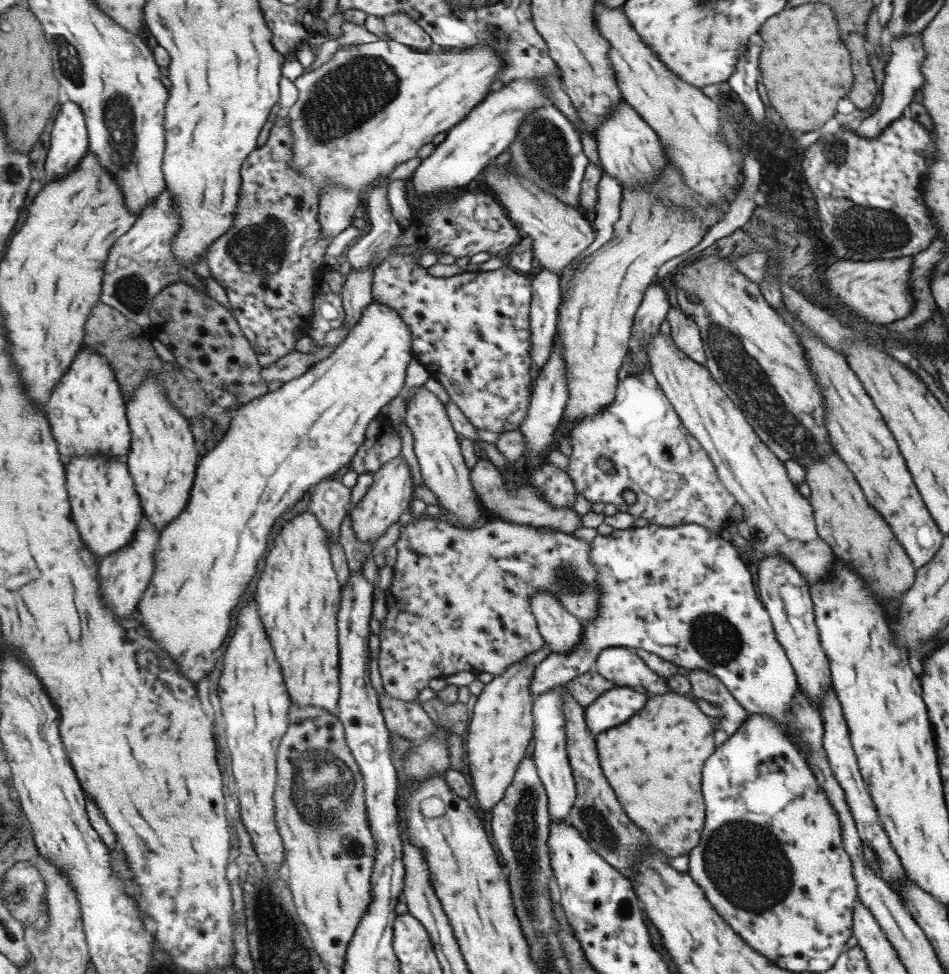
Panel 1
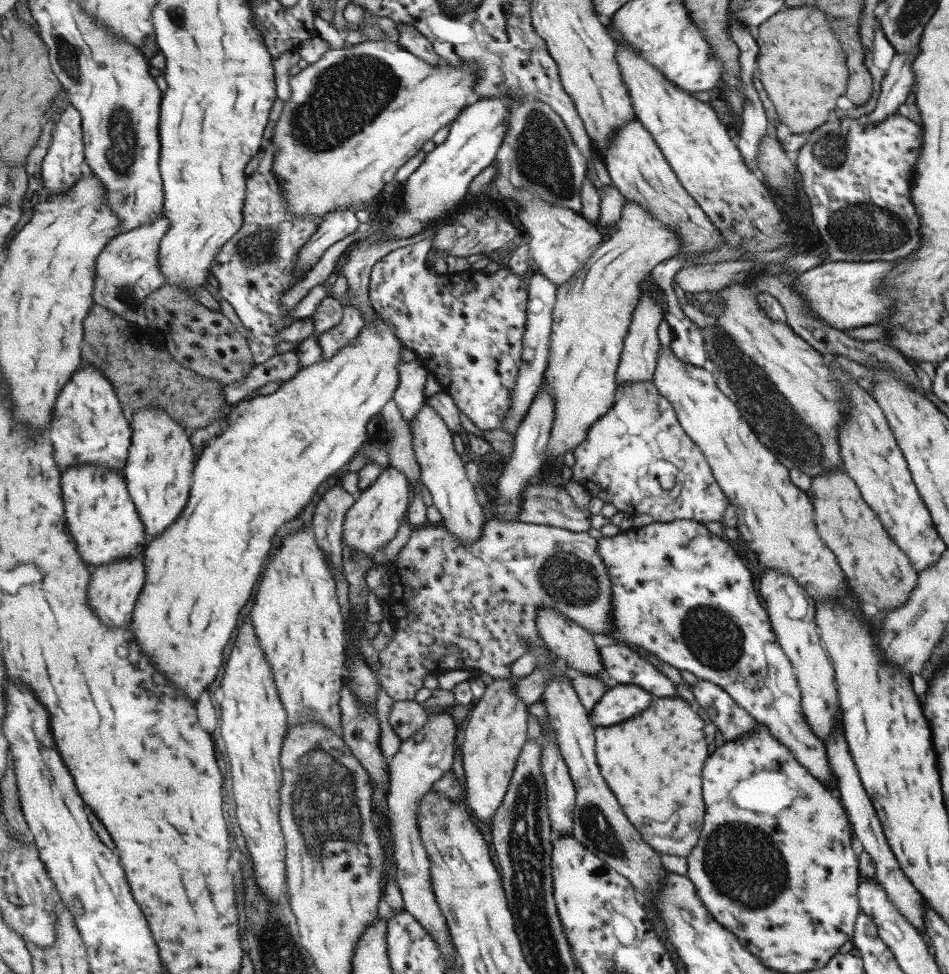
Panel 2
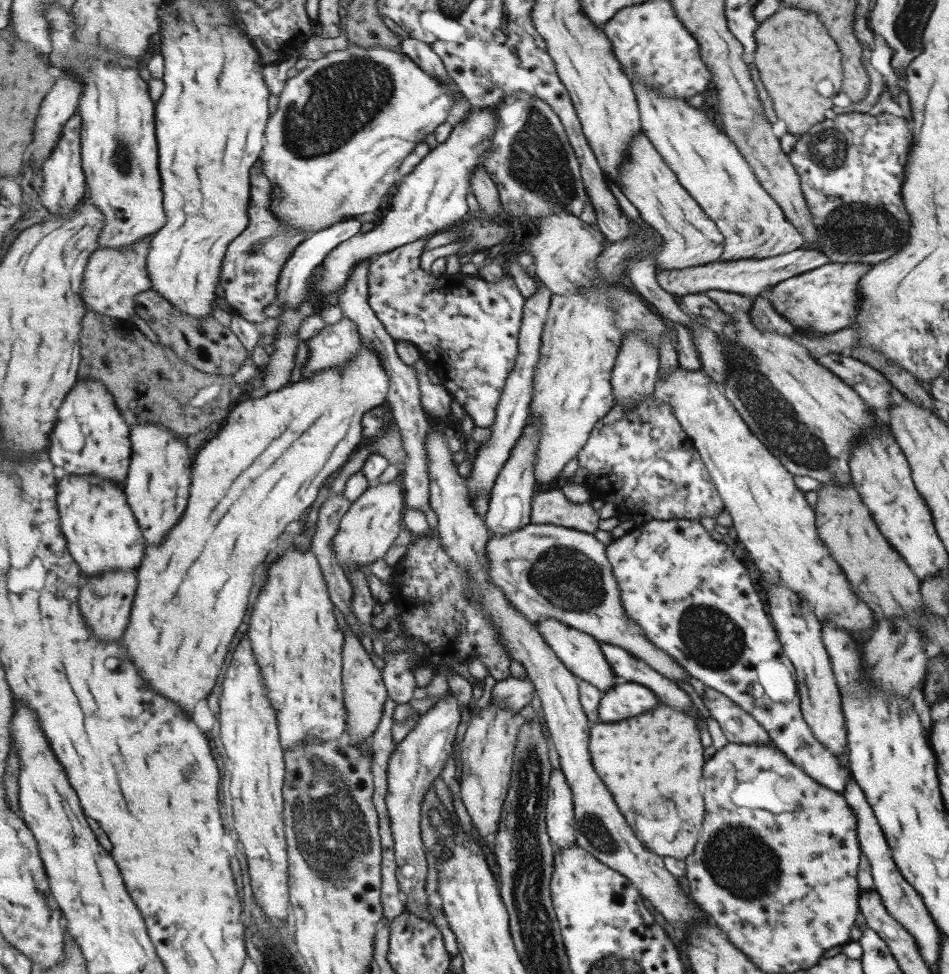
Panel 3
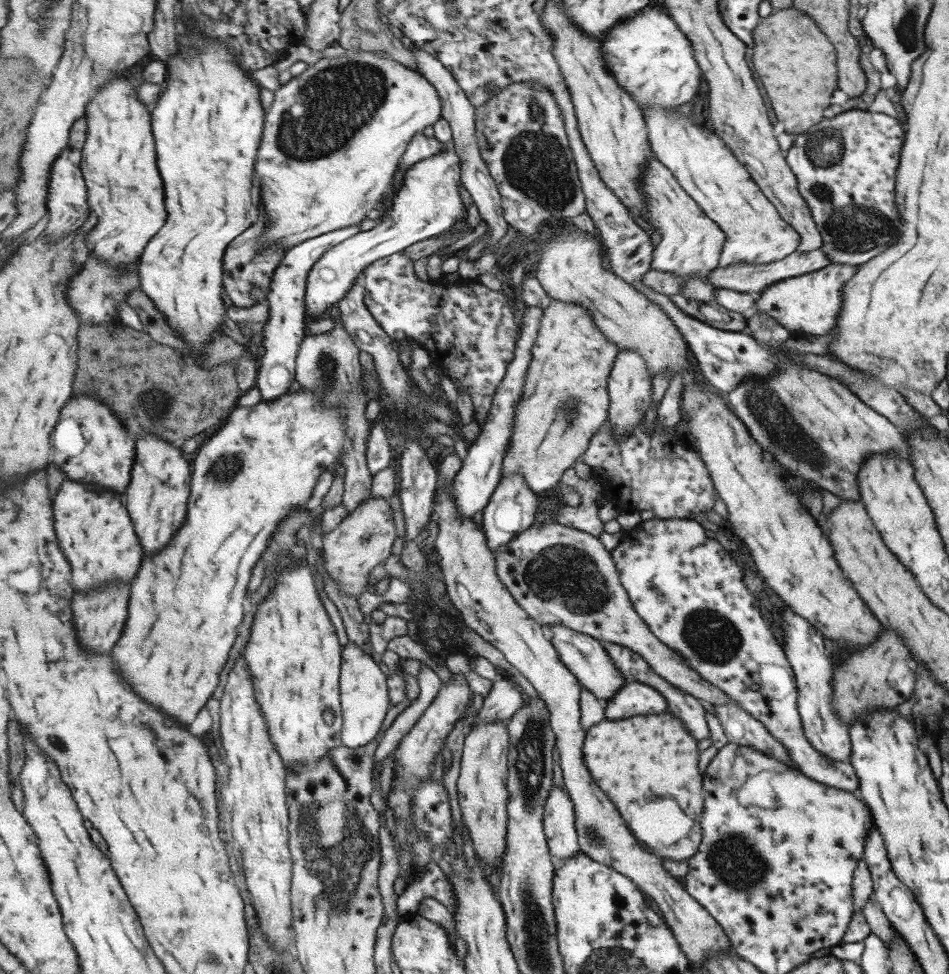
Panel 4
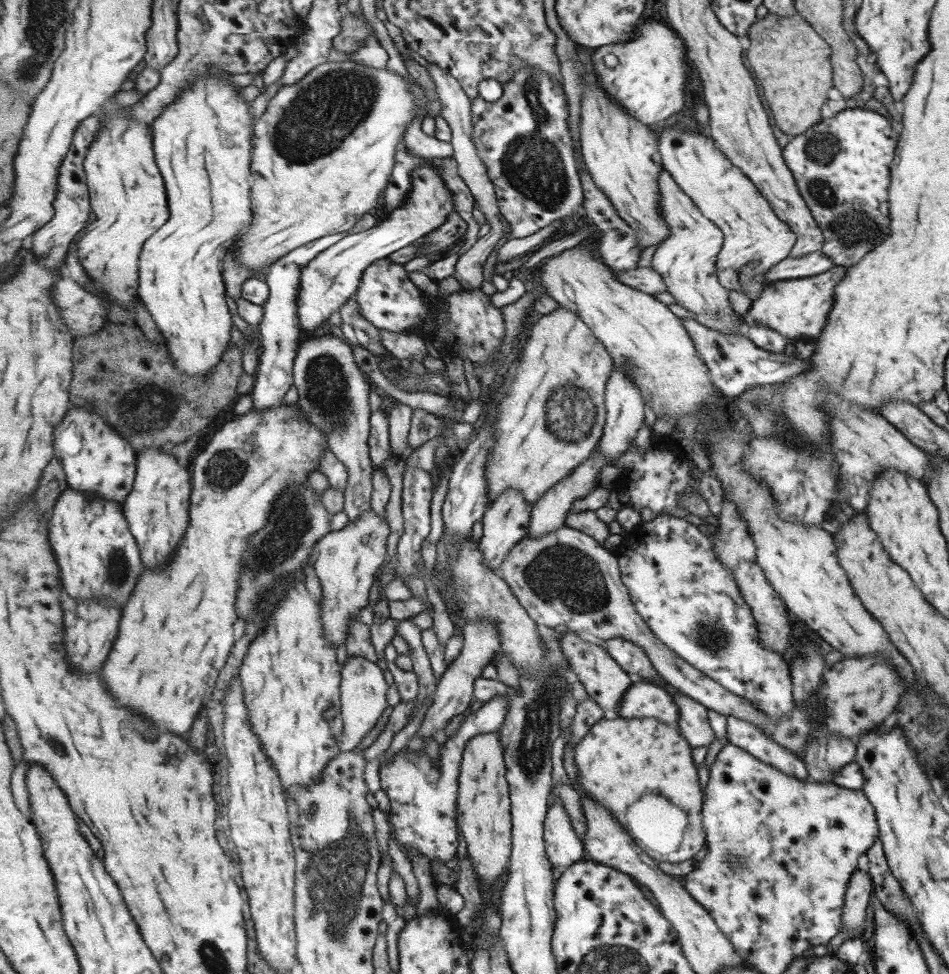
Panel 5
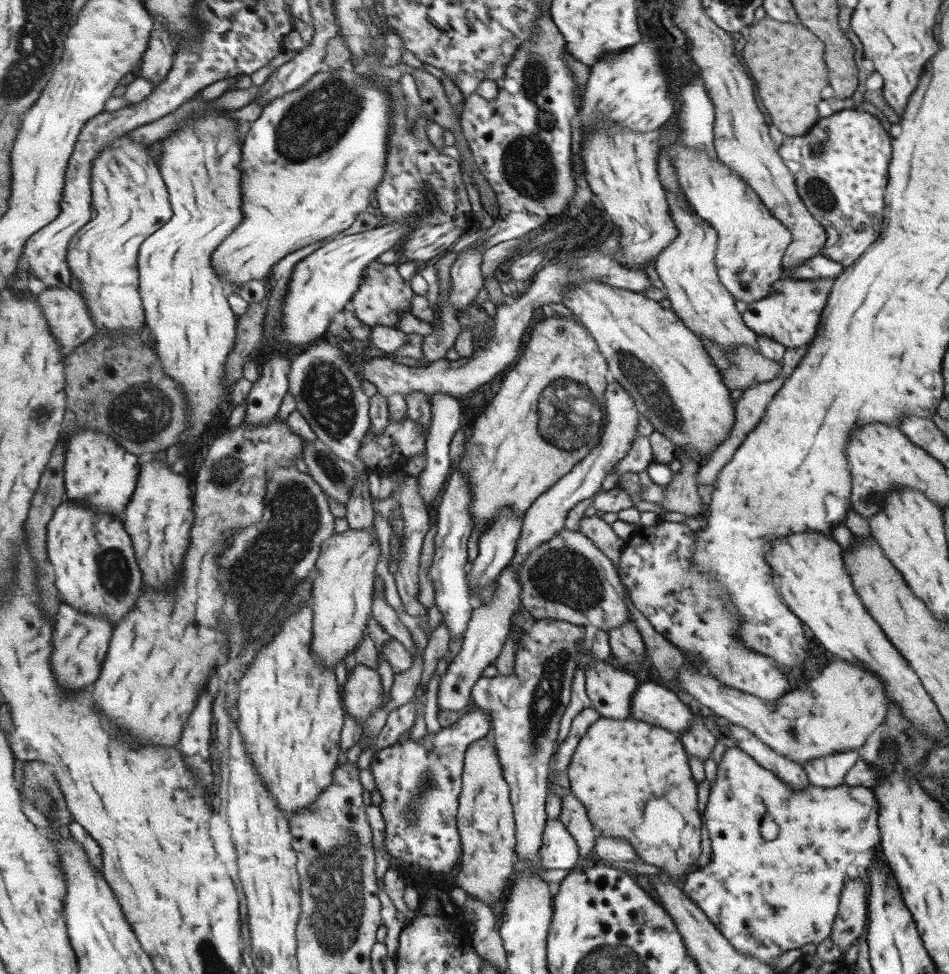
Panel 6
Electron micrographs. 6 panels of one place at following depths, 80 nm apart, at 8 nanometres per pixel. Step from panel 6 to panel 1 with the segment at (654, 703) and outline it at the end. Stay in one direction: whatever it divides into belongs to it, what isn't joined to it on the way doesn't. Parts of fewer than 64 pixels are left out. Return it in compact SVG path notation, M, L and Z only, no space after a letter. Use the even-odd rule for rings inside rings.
M619 686L602 694L585 710L585 718L592 735L596 738L609 728L615 728L617 724L625 722L637 710L641 710L647 702L645 694L633 690L632 687Z

